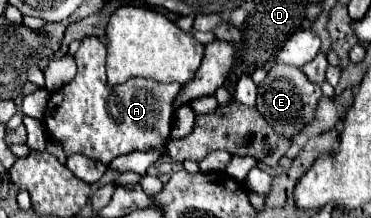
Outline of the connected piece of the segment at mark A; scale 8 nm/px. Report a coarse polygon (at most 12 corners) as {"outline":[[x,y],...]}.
{"outline":[[106,45],[78,73],[44,125],[66,155],[108,165],[170,141],[180,83],[110,85]]}

